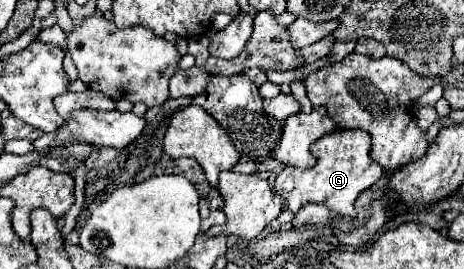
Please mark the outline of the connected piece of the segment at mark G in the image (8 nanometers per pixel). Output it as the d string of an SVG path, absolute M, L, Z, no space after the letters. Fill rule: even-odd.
M335 130L333 134L325 134L325 138L319 138L317 142L311 144L311 152L317 156L317 164L313 168L295 168L295 166L287 166L275 180L275 190L287 200L289 210L291 212L299 212L305 204L309 202L317 202L317 204L325 204L327 208L331 208L335 214L341 216L349 216L355 218L355 200L357 196L367 190L369 186L373 186L381 176L383 176L383 168L373 162L371 158L371 138L369 134L365 134L363 130Z

